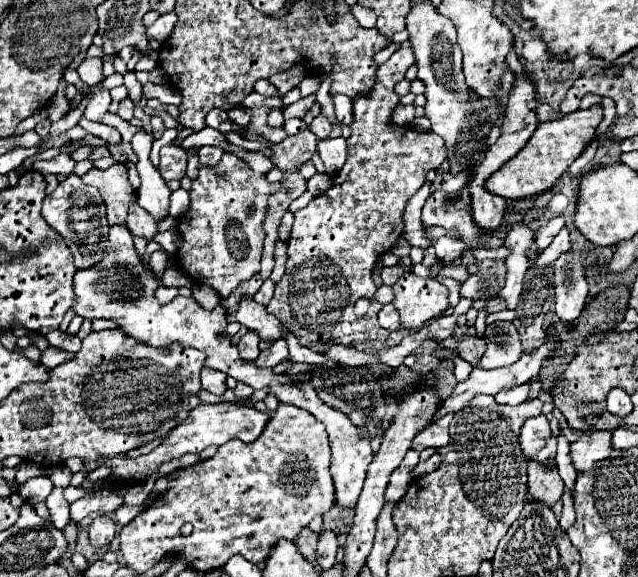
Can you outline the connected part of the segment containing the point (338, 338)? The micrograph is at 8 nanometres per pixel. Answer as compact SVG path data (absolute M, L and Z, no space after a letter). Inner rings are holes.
M409 43L401 45L387 63L383 63L377 71L375 89L365 95L357 97L353 103L355 121L351 125L351 137L347 139L347 161L343 169L333 177L333 187L319 197L313 197L311 203L295 213L295 223L291 237L287 241L289 257L287 257L287 271L285 277L275 285L275 295L267 305L267 311L275 315L291 333L299 339L303 347L309 347L315 353L325 353L329 345L355 345L365 341L387 341L389 331L379 327L377 313L381 311L381 303L375 299L375 283L371 279L371 271L377 259L387 253L403 233L403 211L407 201L413 193L421 189L425 183L425 175L431 169L439 169L441 163L447 159L447 151L443 139L433 131L415 131L411 127L399 127L391 123L391 113L399 103L397 93L393 91L395 85L405 77L407 69L413 65L413 51ZM367 297L371 303L371 311L367 317L357 317L353 307L359 299Z

